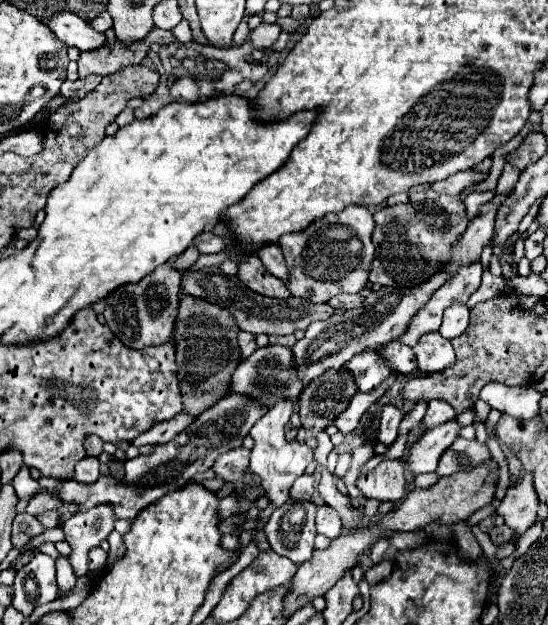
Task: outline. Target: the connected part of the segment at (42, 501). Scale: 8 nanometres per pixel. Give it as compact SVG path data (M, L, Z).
M39 493L35 495L29 505L27 505L27 511L25 513L31 513L31 515L37 515L37 511L45 511L45 509L57 509L61 505L61 499L57 499L55 495L49 495L49 493Z

